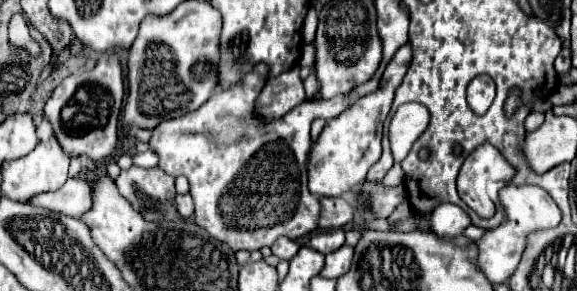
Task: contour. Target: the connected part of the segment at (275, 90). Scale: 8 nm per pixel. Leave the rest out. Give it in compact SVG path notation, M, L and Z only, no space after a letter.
M288 71L278 75L278 79L270 79L270 83L264 85L256 101L256 111L264 119L282 117L302 101L306 101L302 79L298 71Z

